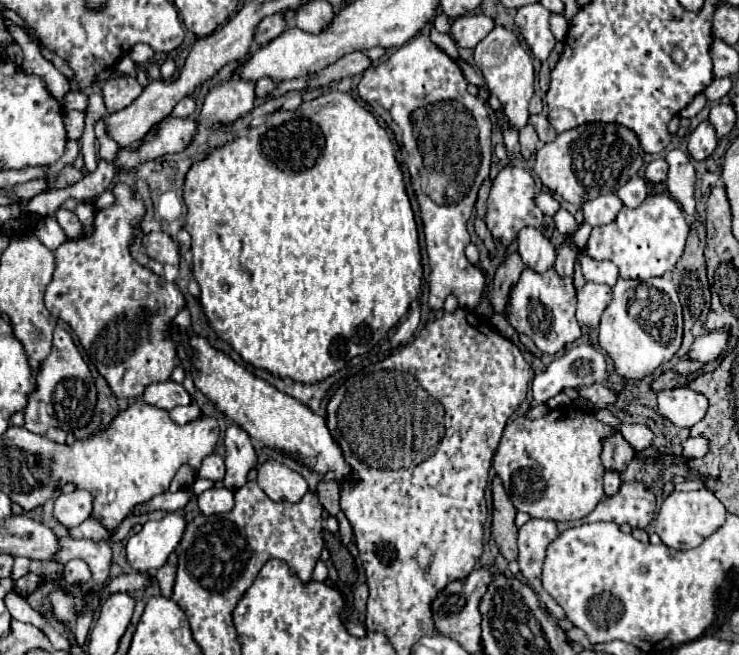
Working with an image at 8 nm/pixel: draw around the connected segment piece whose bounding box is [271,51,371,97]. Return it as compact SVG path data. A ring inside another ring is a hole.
M357 51L357 53L349 53L349 55L343 55L337 63L333 63L333 65L321 69L321 71L315 73L315 75L279 83L277 91L275 91L271 97L285 95L287 91L293 91L293 89L325 87L325 85L329 85L329 83L333 83L333 81L341 81L343 77L355 77L355 75L363 73L367 67L371 67L371 59L369 59L365 53L359 53L359 51Z

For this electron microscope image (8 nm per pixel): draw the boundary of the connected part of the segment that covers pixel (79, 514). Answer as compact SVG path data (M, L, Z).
M75 489L73 493L61 493L55 499L53 515L57 521L61 521L65 527L77 527L87 517L91 517L93 511L93 497L85 489Z

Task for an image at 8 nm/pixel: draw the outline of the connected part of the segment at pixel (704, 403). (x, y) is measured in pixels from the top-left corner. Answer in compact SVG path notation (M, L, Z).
M675 387L657 393L659 413L665 415L677 427L693 427L699 423L707 409L709 401L705 395L689 389L689 387Z

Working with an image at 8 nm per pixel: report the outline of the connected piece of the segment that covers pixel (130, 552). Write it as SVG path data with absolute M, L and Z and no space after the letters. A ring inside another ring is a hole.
M167 513L161 521L147 521L139 533L127 539L127 563L135 571L155 571L163 567L179 545L183 531L185 519L177 513Z

